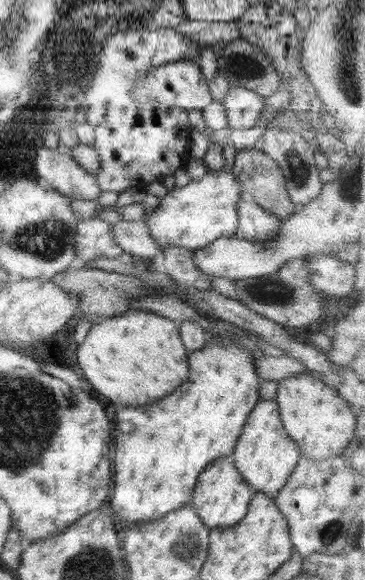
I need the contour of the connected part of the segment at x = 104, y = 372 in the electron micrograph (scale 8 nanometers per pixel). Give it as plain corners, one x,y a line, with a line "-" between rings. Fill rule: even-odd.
130,308
120,313
120,316
103,320
91,328
86,340
78,346
78,364
84,370
86,380
90,380
90,384
94,386
94,390
110,398
112,402
118,402
122,406
152,404
154,400
172,394
174,389
188,379
188,352
182,342
178,324
174,324
172,320
150,311

